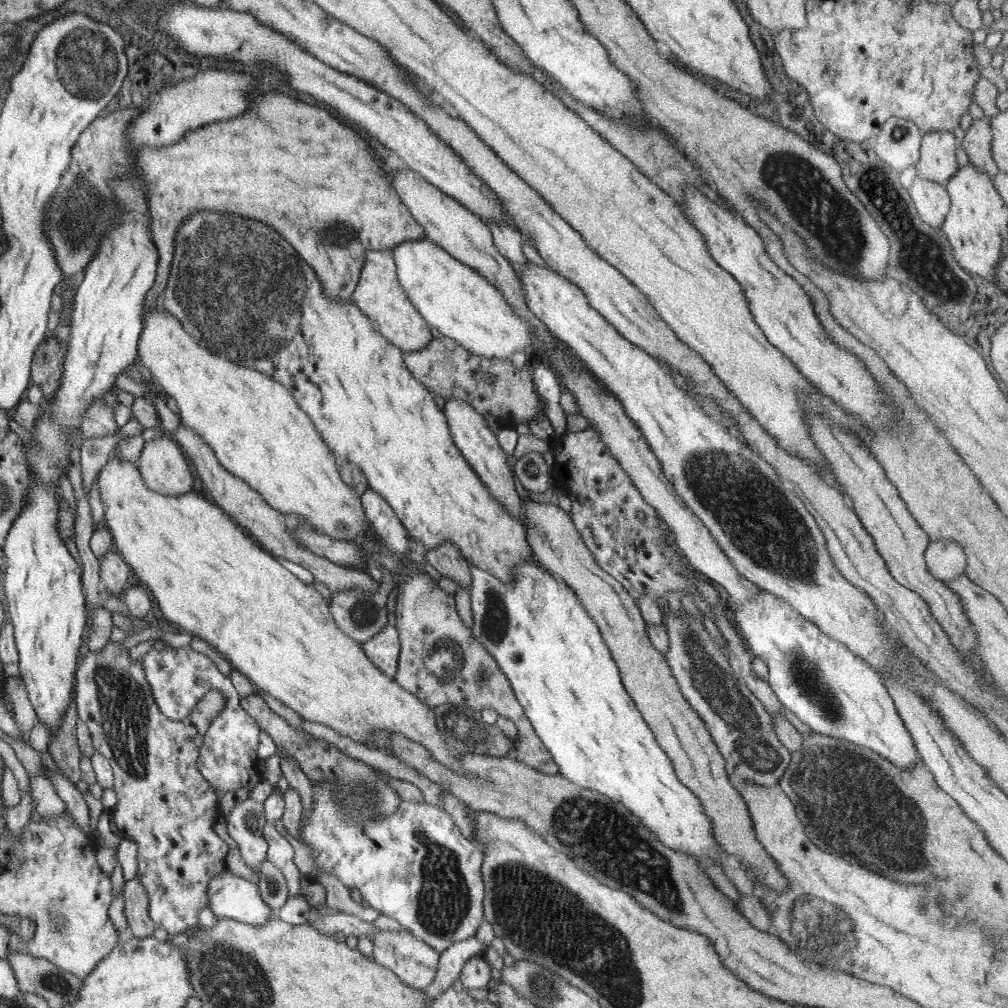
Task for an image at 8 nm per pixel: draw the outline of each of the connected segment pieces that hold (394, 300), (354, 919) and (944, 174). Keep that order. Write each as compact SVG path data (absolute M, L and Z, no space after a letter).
M391 248L368 251L365 254L356 290L352 293L353 303L372 321L380 334L405 353L416 353L426 348L433 339L431 327L416 310L397 277L397 266Z
M338 913L326 915L322 918L314 916L309 921L312 926L328 936L342 934L347 936L367 936L373 941L375 934L380 930L372 922L367 922L355 915Z
M953 131L925 133L919 150L919 161L914 166L918 177L945 186L959 169L956 161L957 147Z

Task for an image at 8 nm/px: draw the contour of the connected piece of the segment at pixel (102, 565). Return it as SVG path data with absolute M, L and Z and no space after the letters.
M115 549L110 550L99 560L99 578L103 587L112 594L124 592L124 586L130 584L130 568Z

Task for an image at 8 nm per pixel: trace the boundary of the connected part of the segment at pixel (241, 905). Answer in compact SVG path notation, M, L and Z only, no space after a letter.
M223 870L210 882L211 911L218 917L251 925L264 924L274 912L263 900L258 885Z

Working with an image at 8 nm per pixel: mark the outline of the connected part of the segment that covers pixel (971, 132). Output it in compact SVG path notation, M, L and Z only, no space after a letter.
M989 118L974 120L966 131L961 144L969 162L984 169L992 178L998 174L999 168L991 153L992 127Z

